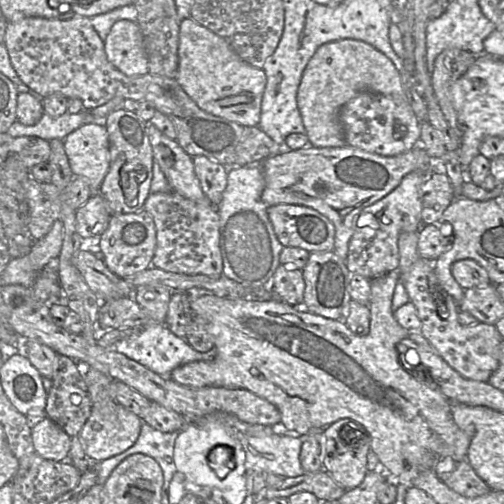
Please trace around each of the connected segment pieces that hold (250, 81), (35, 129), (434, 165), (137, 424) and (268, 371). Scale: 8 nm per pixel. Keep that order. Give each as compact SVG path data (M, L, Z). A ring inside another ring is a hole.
M191 17L180 22L175 80L205 112L245 127L258 126L267 83L265 72L243 61L224 38Z
M82 110L79 113L71 114L65 112L58 117L51 117L47 113L43 113L40 120L34 125L24 125L19 121L15 121L7 130L7 134L11 137L32 136L44 140L64 138L79 128L88 123L88 113L90 110Z
M420 143L397 156L382 156L348 144L343 147L326 148L316 148L308 145L297 150L283 148L279 154L263 160L261 165L265 181L265 187L261 195L262 201L268 206L277 204L306 206L327 217L335 228L333 252L344 261L347 257L349 241L355 229L356 217L365 207L389 194L410 172L423 172L425 176L430 176L437 169L440 169L438 162L427 154Z
M96 403L79 432L86 457L91 462L100 462L118 455L133 446L139 436L142 420L133 412L117 403Z
M398 270L390 271L370 280L370 330L366 336L357 336L352 333L343 320L332 320L323 316L308 312L303 307L291 306L280 299L270 300L252 300L235 297L221 297L210 292L188 292L190 297L190 306L194 318L199 320L205 330L212 336L216 356L208 361L195 361L183 364L175 368L169 375L169 378L178 384L193 388L202 387L228 387L246 389L257 396L273 404L281 415L281 424L283 431L293 433L300 437L306 437L313 430L324 429L325 427L341 420L349 419L361 425L371 440L371 450L376 454L381 463L381 469L387 473L387 482L393 482L411 485L420 473L426 470L433 470L437 462L446 457L455 461L467 459L468 448L470 446L470 436L455 423L452 415L452 402L443 396L439 391L428 387L424 382L417 381L408 371L404 369L399 361L396 345L404 339L410 332L401 327L395 320L391 310L393 292L396 283L400 280Z

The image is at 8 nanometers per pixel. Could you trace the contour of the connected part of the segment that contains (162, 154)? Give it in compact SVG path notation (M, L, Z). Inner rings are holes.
M146 122L146 130L152 147L153 160L159 164L171 191L190 200L207 200L195 175L193 158L176 140L167 138L151 123Z

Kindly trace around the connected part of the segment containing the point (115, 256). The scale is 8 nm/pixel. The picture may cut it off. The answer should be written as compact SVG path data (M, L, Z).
M145 211L114 214L107 229L98 237L98 250L105 266L115 275L126 279L152 265L156 247L156 227L151 215Z

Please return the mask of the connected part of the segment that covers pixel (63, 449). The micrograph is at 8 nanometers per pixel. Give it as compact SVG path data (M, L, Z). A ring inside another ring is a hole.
M46 415L31 429L35 453L55 462L70 456L71 437Z

